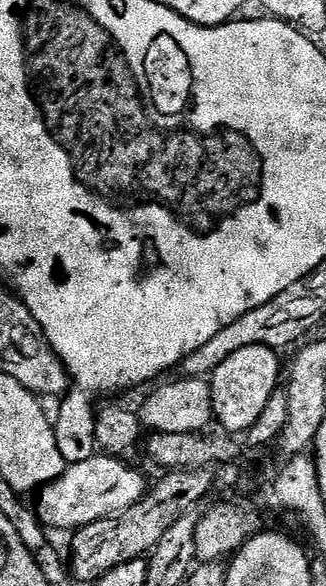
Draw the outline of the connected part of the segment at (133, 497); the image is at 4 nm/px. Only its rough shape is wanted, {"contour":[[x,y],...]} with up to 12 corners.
{"contour":[[119,458],[69,464],[39,490],[38,517],[79,531],[148,489]]}

